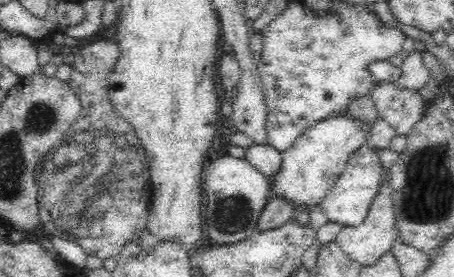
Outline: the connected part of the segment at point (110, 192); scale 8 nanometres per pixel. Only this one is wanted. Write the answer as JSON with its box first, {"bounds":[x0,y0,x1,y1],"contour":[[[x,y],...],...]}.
{"bounds":[34,40,152,261],"contour":[[[115,40],[111,41],[96,41],[84,47],[82,50],[74,51],[75,61],[72,66],[72,77],[69,79],[69,84],[72,90],[76,92],[78,98],[82,102],[82,109],[78,119],[63,133],[63,138],[60,139],[60,145],[56,145],[50,151],[47,151],[40,159],[36,169],[34,170],[34,181],[37,183],[37,208],[39,209],[39,220],[41,221],[40,232],[44,235],[52,235],[62,239],[76,242],[76,245],[81,245],[85,254],[96,255],[102,261],[106,259],[120,257],[121,249],[124,245],[128,245],[128,241],[137,241],[148,221],[148,209],[150,209],[152,201],[152,185],[149,183],[148,156],[146,156],[144,148],[136,135],[132,126],[114,109],[108,97],[108,80],[107,75],[115,66],[119,58],[118,45]]]}

